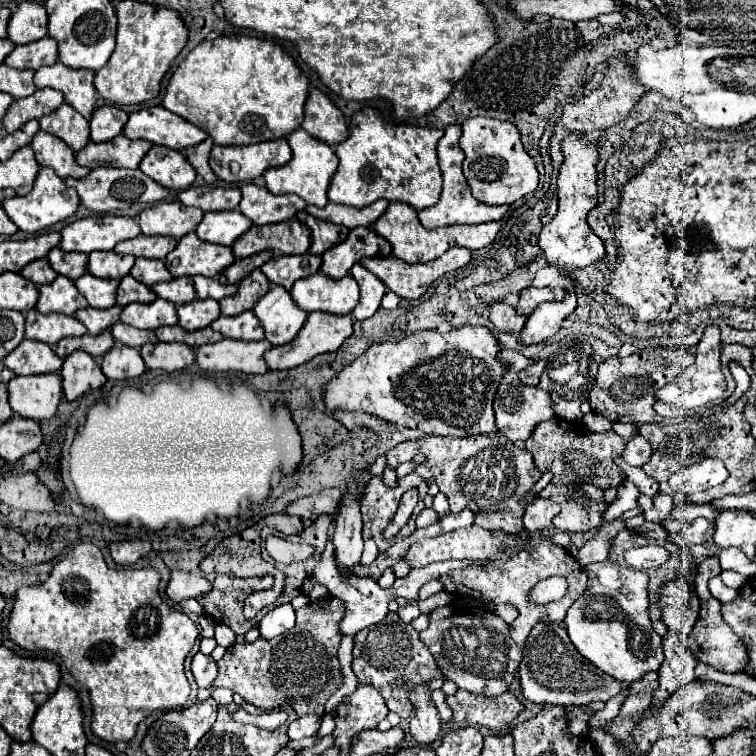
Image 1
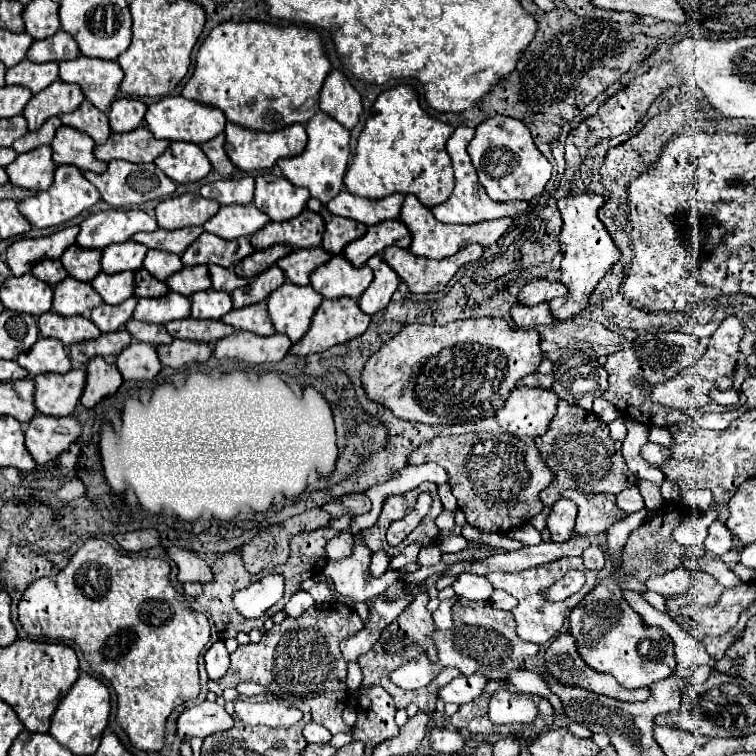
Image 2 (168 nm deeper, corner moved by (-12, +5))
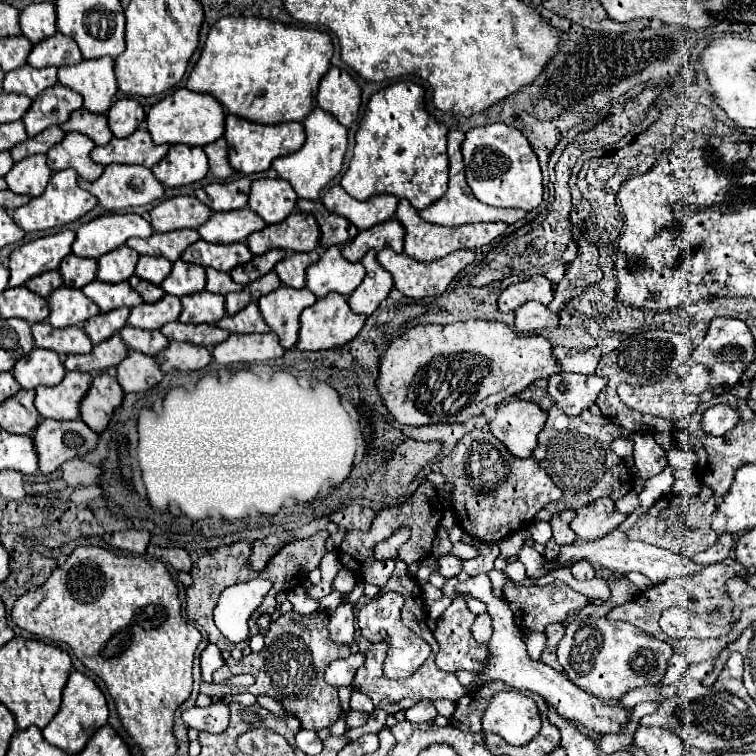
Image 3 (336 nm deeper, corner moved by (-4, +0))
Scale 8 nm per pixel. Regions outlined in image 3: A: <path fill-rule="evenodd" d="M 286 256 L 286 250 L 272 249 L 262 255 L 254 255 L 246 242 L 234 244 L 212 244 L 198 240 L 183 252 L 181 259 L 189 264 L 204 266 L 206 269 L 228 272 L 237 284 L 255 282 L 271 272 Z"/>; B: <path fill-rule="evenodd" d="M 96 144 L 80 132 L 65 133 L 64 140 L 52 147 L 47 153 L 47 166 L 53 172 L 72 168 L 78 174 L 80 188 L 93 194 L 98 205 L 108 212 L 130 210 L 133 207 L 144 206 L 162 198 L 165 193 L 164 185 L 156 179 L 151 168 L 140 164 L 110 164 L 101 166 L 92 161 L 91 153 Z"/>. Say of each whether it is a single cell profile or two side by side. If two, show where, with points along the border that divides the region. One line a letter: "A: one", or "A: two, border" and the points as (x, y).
A: two, border (255, 255), (244, 263), (236, 265), (228, 272)
B: two, border (105, 167), (103, 172), (95, 179), (79, 178)

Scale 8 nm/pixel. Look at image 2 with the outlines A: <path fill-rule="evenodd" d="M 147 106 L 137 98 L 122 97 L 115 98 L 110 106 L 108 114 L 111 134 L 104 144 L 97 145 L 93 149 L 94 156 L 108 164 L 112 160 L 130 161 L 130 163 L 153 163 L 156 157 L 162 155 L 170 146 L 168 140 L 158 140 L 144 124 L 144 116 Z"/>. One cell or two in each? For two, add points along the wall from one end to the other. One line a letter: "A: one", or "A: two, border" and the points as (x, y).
A: two, border (143, 123), (126, 132), (111, 133)

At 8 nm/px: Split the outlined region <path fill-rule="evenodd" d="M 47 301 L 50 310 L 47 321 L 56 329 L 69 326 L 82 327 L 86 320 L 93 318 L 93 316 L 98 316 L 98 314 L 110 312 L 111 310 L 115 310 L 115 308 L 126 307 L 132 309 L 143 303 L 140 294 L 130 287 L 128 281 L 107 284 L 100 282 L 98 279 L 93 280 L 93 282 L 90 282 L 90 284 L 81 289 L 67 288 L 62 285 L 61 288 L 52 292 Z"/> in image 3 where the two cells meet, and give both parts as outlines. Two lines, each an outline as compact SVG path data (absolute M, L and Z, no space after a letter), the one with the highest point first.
M95 279L81 289L84 295L88 296L100 308L101 313L110 312L115 310L115 308L122 307L132 309L143 303L140 294L130 287L128 281L107 284Z
M62 285L52 292L47 301L50 310L47 321L56 329L82 327L86 320L101 314L100 308L84 295L82 289Z

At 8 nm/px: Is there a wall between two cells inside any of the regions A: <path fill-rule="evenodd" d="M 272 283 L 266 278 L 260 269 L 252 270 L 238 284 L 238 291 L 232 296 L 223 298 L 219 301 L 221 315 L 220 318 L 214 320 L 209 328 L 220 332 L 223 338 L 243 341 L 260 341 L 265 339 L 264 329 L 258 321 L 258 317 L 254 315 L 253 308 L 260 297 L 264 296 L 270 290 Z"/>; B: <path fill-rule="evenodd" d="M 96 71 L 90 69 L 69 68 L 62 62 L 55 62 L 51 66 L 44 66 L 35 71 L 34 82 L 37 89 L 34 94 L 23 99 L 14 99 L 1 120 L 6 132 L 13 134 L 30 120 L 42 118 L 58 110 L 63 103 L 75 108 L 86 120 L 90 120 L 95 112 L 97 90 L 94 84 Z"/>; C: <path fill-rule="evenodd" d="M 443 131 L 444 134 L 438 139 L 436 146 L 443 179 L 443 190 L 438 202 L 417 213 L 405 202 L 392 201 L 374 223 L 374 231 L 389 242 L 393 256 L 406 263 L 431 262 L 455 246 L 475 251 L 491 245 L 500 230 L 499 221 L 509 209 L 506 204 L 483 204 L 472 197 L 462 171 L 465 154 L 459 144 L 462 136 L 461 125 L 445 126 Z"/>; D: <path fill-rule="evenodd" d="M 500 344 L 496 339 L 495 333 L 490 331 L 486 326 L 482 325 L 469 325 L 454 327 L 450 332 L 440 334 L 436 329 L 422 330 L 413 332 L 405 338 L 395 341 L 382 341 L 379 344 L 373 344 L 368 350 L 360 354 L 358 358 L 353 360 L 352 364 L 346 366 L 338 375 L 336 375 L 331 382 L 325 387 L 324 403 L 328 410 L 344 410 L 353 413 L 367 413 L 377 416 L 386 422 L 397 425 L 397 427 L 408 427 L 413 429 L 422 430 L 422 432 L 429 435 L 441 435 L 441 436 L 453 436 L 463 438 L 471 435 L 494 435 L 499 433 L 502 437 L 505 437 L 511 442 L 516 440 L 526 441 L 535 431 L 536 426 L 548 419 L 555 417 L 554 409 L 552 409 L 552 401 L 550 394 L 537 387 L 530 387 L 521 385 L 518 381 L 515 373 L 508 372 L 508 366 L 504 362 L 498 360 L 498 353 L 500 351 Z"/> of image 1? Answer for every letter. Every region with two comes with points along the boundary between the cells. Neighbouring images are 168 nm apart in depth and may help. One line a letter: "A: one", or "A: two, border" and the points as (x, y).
A: two, border (252, 310), (242, 311), (236, 315), (221, 315)
B: two, border (37, 89), (53, 87), (63, 95), (65, 102)
C: two, border (417, 213), (419, 221), (428, 228), (454, 224), (475, 224), (492, 220), (498, 221)
D: two, border (508, 372), (502, 378), (492, 401), (494, 425), (497, 432)

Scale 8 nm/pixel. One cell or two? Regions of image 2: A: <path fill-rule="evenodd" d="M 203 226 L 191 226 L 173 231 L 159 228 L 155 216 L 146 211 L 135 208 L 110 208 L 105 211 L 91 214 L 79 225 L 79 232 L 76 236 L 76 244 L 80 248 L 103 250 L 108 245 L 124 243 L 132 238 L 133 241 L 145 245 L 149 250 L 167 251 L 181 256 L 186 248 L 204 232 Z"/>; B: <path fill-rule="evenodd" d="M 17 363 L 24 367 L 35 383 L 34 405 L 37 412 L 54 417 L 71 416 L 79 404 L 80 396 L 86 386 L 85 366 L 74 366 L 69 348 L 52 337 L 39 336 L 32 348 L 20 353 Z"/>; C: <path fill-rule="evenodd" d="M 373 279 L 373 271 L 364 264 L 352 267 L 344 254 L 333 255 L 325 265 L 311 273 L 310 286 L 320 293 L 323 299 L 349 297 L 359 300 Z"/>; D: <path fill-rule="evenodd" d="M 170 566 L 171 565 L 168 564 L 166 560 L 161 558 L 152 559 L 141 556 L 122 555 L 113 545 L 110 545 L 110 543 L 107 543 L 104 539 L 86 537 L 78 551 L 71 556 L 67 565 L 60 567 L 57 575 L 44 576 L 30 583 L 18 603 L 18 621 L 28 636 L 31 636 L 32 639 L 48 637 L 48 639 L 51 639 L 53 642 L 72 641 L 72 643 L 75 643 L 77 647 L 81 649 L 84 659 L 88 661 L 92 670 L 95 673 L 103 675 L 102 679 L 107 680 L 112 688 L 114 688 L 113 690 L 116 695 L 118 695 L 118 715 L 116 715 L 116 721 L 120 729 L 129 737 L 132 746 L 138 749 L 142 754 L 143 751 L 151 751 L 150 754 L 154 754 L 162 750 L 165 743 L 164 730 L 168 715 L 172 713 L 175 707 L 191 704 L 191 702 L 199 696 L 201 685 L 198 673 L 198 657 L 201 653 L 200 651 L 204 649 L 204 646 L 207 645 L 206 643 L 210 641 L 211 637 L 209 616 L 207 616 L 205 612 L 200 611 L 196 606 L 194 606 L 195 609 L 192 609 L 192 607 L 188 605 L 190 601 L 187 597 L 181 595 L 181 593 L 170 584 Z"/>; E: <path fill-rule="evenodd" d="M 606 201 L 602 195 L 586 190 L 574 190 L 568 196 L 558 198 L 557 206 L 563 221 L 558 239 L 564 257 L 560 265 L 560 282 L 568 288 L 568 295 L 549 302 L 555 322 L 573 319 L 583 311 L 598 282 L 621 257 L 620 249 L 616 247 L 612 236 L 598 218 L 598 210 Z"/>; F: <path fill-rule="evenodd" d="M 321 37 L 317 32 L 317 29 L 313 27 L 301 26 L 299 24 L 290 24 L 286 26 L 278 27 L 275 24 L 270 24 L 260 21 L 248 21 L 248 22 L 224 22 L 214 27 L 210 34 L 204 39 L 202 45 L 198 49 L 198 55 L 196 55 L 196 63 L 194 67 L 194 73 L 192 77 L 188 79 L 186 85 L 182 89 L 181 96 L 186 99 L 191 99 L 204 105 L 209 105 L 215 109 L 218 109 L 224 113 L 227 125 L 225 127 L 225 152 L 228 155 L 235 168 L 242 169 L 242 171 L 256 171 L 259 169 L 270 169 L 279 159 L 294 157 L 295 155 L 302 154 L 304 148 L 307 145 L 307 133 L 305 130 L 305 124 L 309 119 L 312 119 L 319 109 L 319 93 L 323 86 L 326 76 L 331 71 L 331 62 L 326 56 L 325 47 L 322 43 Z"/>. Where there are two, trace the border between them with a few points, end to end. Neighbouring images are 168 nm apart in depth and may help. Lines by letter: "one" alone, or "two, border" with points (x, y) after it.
A: two, border (158, 228), (151, 231), (138, 231), (130, 237)
B: two, border (74, 366), (63, 373), (43, 372), (32, 377)
C: one
D: one
E: one
F: two, border (227, 122), (233, 122), (236, 125), (252, 130), (267, 132), (296, 122), (304, 125)

